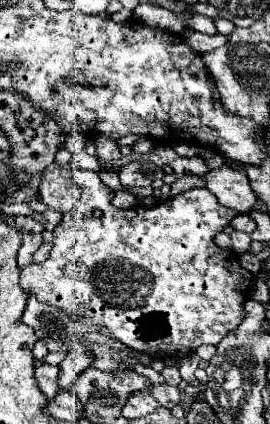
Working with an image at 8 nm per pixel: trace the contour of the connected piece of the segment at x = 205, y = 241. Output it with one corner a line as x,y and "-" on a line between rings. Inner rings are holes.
74,171
74,177
82,183
82,197
74,209
62,215
60,225
54,229
48,259
22,269
20,285
26,293
32,291
38,301
58,305
72,317
106,325
118,341
152,357
182,359
204,343
218,345
240,325
246,315
244,301
250,295
254,275
240,265
234,251
220,249
214,243
214,237
230,225
238,211
218,205
216,197
206,187
196,187
172,197
166,205
118,209
112,205
114,191
106,187
94,171
-
94,209
100,209
104,215
96,219
92,215
-
56,297
64,303
56,303

